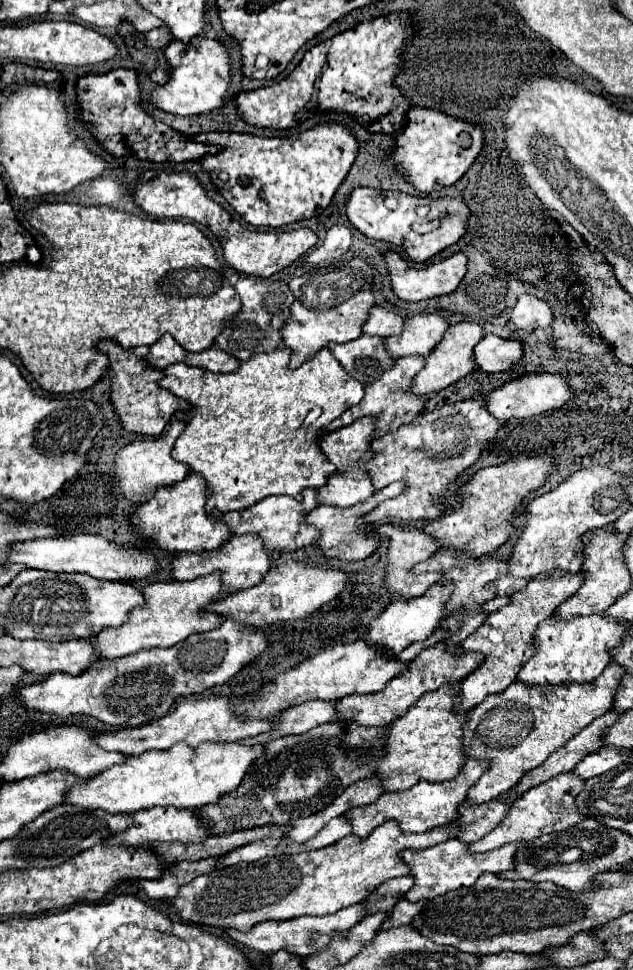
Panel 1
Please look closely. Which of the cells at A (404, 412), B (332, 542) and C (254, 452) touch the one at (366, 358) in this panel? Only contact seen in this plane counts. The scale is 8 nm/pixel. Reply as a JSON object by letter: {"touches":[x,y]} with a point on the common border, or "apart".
{"A":{"touches":[382,374]},"B":"apart","C":{"touches":[344,367]}}

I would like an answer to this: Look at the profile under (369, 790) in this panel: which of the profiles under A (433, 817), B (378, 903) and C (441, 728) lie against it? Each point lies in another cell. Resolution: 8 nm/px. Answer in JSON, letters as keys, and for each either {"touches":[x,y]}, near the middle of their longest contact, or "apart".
{"A":{"touches":[364,804]},"B":"apart","C":{"touches":[380,782]}}

